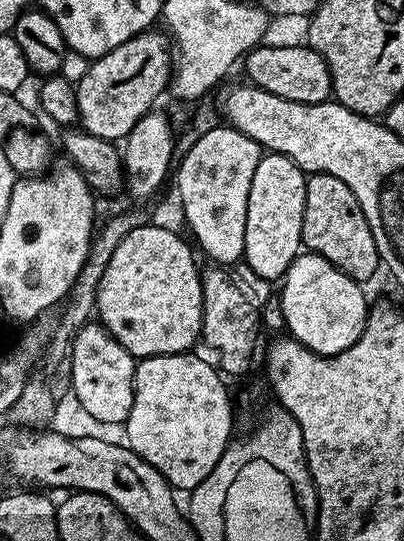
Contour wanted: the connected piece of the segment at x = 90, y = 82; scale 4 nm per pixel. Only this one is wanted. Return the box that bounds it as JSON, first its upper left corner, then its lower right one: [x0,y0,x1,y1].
[75,30,174,143]

